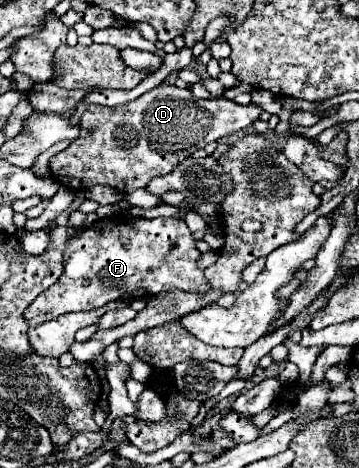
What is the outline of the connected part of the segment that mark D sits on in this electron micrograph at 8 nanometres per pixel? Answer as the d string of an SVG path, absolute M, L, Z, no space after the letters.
M163 82L115 108L89 104L79 122L79 136L67 150L49 160L49 172L53 180L75 192L103 184L131 194L137 188L145 188L155 176L171 174L179 162L209 142L251 126L259 114L261 108L255 104L241 106L227 98L197 100L189 88L181 90Z

